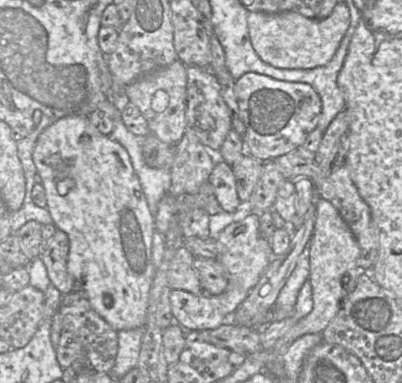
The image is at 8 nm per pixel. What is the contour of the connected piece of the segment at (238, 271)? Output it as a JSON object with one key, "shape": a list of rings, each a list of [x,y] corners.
{"shape":[[[250,212],[243,220],[227,226],[217,235],[216,239],[220,245],[218,259],[228,278],[226,290],[216,296],[206,293],[196,295],[176,289],[171,290],[169,294],[175,323],[178,323],[186,331],[201,332],[225,324],[227,316],[231,316],[246,299],[272,259],[270,242],[260,232],[257,212]]]}

